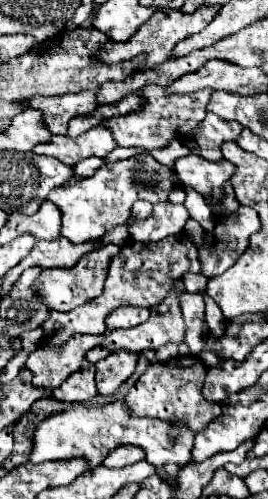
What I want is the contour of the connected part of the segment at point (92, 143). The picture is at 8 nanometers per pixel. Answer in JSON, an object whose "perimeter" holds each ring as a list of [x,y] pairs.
{"perimeter":[[[98,125],[86,131],[84,135],[78,135],[76,139],[70,139],[68,135],[54,135],[50,143],[42,143],[34,147],[34,153],[38,155],[50,155],[62,161],[64,165],[74,167],[78,161],[86,157],[104,157],[116,147],[114,137],[106,127]]]}

